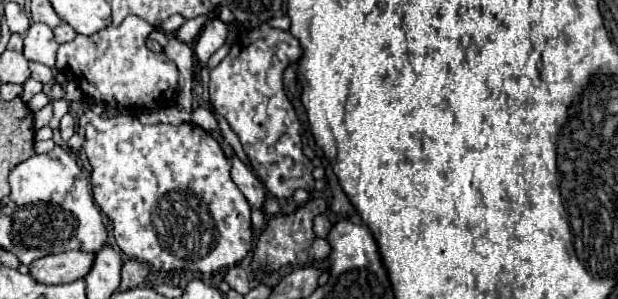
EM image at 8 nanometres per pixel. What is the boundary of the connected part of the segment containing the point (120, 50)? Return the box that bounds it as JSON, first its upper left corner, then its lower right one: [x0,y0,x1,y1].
[58,16,178,110]

